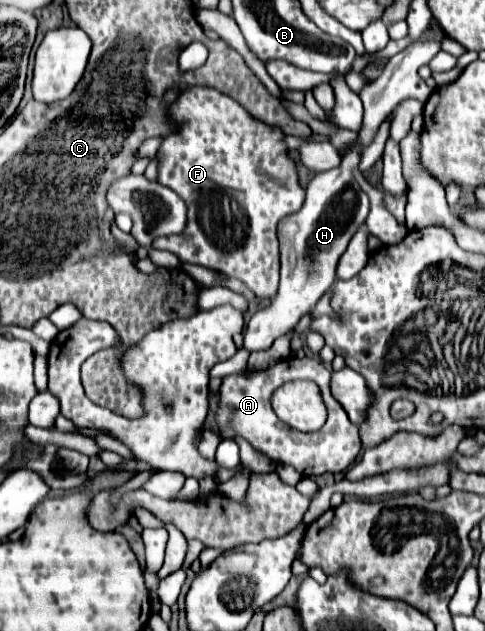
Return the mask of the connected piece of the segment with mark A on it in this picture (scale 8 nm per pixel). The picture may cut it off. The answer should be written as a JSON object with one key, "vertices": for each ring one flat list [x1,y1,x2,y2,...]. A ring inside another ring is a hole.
{"vertices":[[284,358,276,362,272,368,262,372,246,372,246,374,232,374,224,378,224,384,220,386,220,404,218,410,224,410,218,416,218,426,232,426,226,428,226,436,234,438,236,434,246,438,254,450,266,454,276,464,290,464,294,466,302,476,320,476,320,474,338,474,346,472,348,466,356,460,360,454,360,436,358,426,346,418,346,412,342,406,332,398,328,384,330,384,330,370,318,360,318,358],[290,380,312,380,318,384,322,398,326,400,328,408,328,420,326,424,316,432,300,432,290,428,288,424,280,422,280,418,274,414,270,398,276,388]]}

